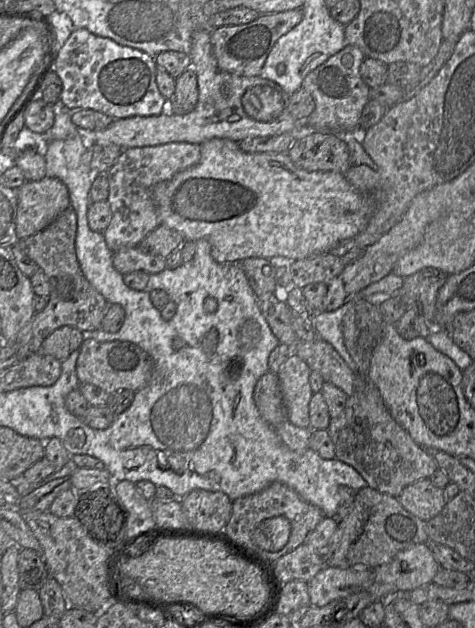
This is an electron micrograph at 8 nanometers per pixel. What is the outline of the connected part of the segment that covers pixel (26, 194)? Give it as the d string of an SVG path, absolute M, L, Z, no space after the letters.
M46 176L39 181L25 181L16 191L19 239L42 231L70 206L67 186L57 178Z

